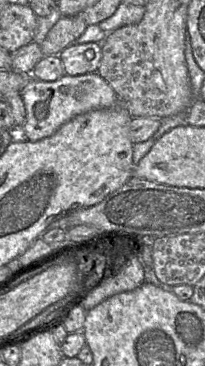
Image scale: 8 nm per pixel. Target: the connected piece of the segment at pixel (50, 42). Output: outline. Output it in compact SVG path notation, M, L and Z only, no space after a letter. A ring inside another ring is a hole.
M62 16L40 44L43 55L59 55L63 49L84 33L87 26L80 16Z

